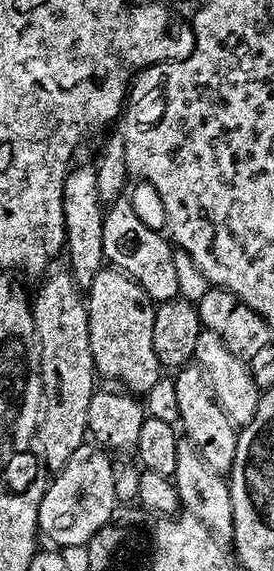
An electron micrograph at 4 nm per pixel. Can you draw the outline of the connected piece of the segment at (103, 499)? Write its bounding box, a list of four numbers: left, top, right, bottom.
[37,441,119,548]

